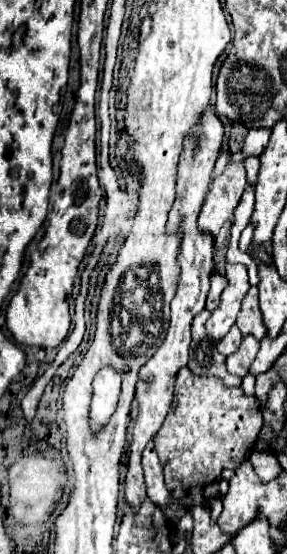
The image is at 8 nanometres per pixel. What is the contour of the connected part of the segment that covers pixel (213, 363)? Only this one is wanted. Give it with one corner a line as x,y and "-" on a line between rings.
202,310
194,316
191,325
190,362
188,368
198,376
216,376
226,386
240,386
242,378
228,374
226,370
226,358
216,350
216,342
206,336
204,322
208,320
210,312

